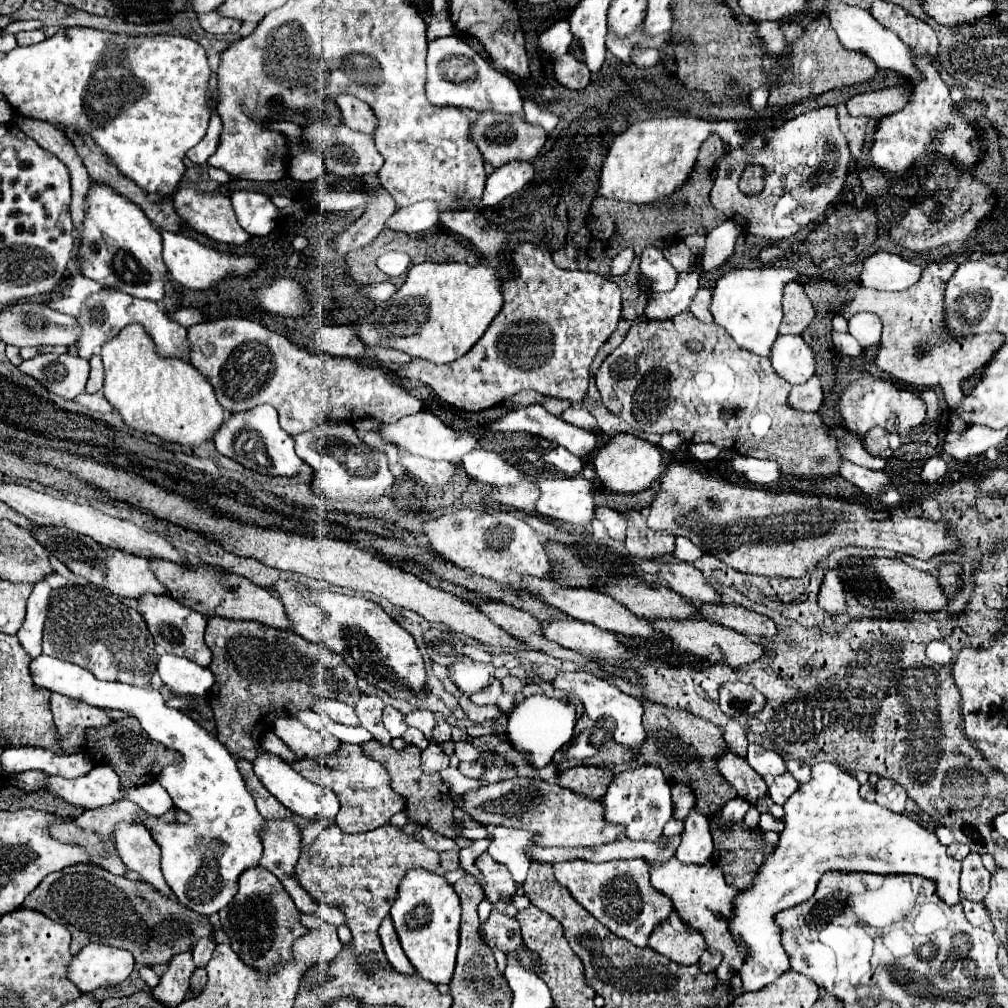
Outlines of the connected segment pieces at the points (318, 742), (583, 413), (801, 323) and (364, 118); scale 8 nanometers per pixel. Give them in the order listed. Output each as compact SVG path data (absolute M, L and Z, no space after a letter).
M280 718L274 724L274 734L296 754L298 760L338 754L342 748L342 742L326 730L312 730L296 718Z
M570 406L570 408L562 414L562 420L570 422L570 424L574 424L574 426L586 428L586 430L596 430L596 428L598 428L598 424L596 424L594 416L592 416L584 406L580 406L580 408Z
M798 282L786 284L784 290L784 320L780 334L802 334L814 318L814 306Z
M338 94L336 104L342 110L342 122L354 130L362 130L374 134L374 114L366 102L354 98L352 94Z

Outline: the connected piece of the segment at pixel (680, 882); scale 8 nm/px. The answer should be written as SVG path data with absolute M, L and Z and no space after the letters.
M670 858L668 862L646 860L646 864L648 864L652 886L672 900L674 910L688 926L692 926L696 932L704 936L706 950L712 954L714 952L722 954L722 962L716 970L716 976L724 982L732 980L732 976L740 972L740 966L746 960L746 950L740 946L740 942L734 938L734 934L728 928L730 918L734 914L734 900L740 892L734 886L726 884L722 870L718 870L718 866L714 864L686 866L680 864L676 858Z

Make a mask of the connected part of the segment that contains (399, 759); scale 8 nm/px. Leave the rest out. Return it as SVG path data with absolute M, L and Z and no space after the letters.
M370 740L366 744L362 744L362 752L372 758L378 760L390 774L390 786L394 792L398 792L404 802L406 802L406 814L410 822L418 822L418 824L428 824L432 826L436 832L440 832L442 836L448 838L462 838L460 832L460 824L454 822L452 818L452 810L456 808L456 802L450 796L448 786L440 780L440 776L426 776L420 768L420 750L416 746L408 746L404 750L394 750L392 746L382 746L376 740Z

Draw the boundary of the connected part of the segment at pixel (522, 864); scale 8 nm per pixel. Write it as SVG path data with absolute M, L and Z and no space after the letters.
M502 826L484 827L494 836L494 841L489 845L487 852L512 872L516 884L522 884L526 880L526 872L530 866L526 858L526 848L532 846L531 839L534 834Z

